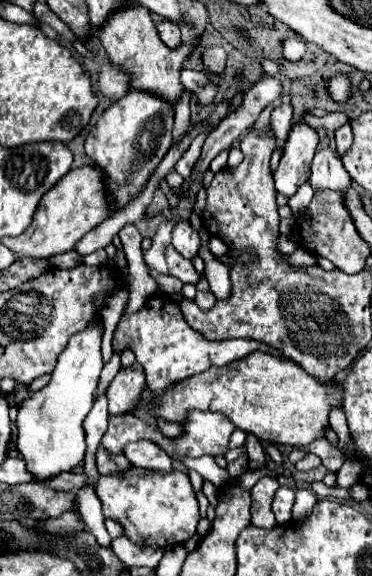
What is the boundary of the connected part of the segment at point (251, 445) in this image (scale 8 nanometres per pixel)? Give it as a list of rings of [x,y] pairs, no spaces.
[[[248,435],[248,437],[246,437],[244,447],[246,447],[246,453],[248,453],[248,457],[250,457],[250,469],[264,467],[264,459],[266,459],[266,457],[264,457],[264,449],[262,449],[260,441],[258,441],[254,435]]]

